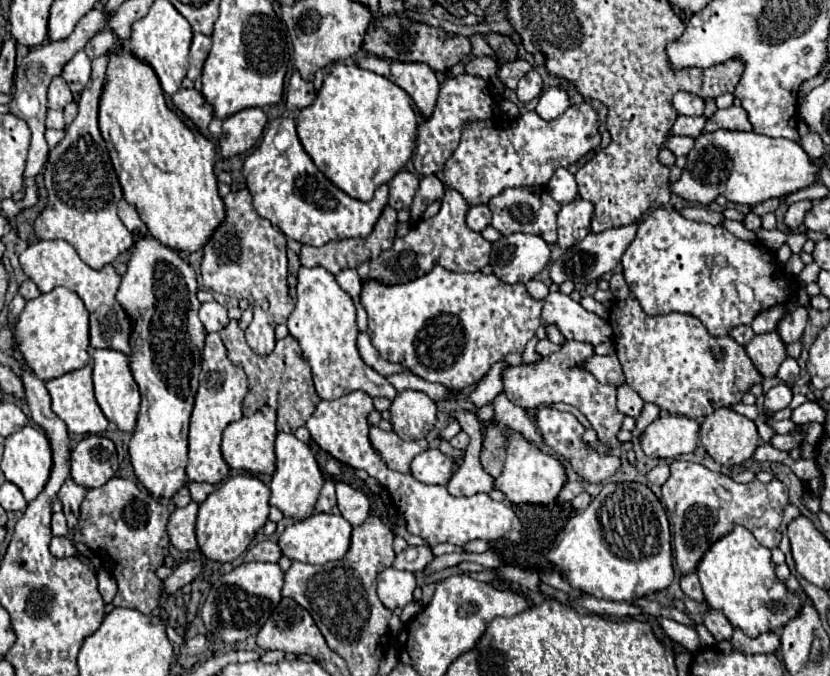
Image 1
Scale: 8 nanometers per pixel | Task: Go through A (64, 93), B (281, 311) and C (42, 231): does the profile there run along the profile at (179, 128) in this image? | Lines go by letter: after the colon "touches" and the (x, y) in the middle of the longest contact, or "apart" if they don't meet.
A: apart
B: touches (219, 225)
C: touches (99, 127)

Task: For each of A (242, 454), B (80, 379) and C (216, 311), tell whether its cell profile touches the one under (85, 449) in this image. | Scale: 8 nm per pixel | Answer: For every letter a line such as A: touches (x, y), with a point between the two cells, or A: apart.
A: apart
B: touches (95, 433)
C: apart

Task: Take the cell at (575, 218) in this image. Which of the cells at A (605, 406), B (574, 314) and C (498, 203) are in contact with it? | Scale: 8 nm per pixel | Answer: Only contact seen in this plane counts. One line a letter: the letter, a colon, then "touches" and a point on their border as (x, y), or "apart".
A: apart
B: apart
C: touches (556, 225)

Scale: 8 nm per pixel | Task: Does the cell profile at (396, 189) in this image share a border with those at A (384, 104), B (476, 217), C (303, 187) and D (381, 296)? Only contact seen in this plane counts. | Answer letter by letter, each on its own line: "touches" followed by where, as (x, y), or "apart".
A: touches (395, 174)
B: apart
C: touches (388, 194)
D: apart

